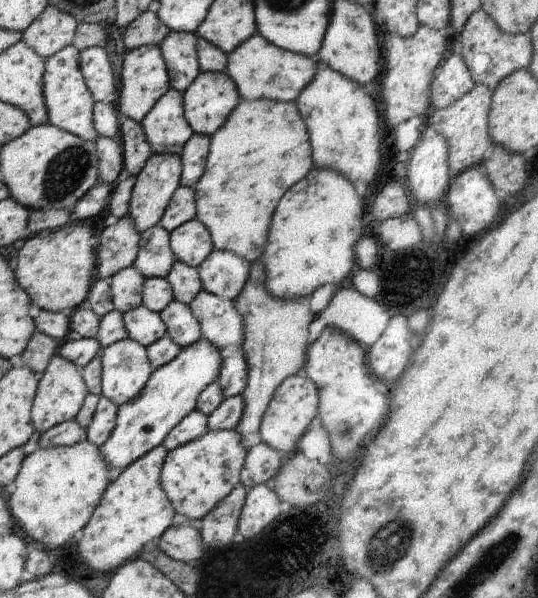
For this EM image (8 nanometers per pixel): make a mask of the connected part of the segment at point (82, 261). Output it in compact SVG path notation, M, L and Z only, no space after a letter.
M67 224L67 226L63 226L56 231L28 235L24 239L24 246L16 258L16 276L19 284L30 293L30 297L34 300L37 310L34 317L37 330L47 333L49 336L57 338L57 340L67 336L71 318L65 316L60 310L65 310L65 308L74 310L77 306L81 306L85 300L88 300L93 276L96 276L95 255L93 254L93 230L85 224Z

